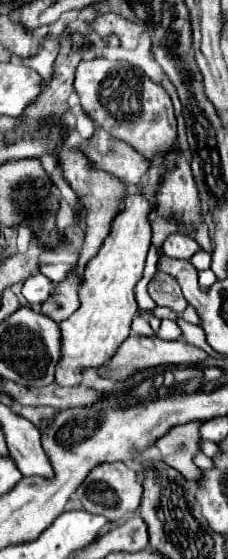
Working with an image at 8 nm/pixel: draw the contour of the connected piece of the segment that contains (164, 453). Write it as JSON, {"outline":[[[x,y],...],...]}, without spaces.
{"outline":[[[191,421],[187,425],[179,425],[179,429],[171,429],[171,433],[163,435],[157,441],[161,457],[167,465],[183,473],[189,481],[197,481],[201,469],[193,465],[193,455],[199,451],[199,425],[203,421]]]}

